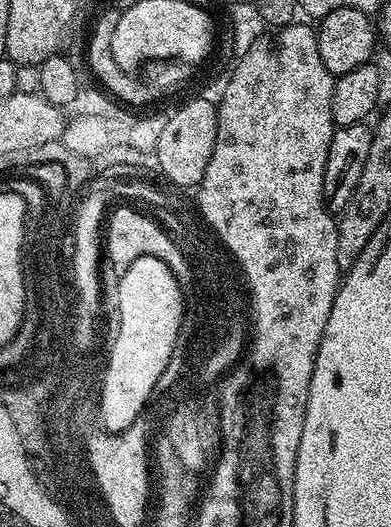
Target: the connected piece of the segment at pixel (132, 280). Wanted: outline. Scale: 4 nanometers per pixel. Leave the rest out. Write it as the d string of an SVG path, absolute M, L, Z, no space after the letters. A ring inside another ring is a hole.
M145 256L135 258L118 282L118 300L115 303L117 310L117 337L112 337L113 343L113 368L109 368L107 374L107 387L105 387L105 412L103 422L109 432L123 431L125 427L131 426L135 418L145 407L149 395L153 392L155 382L163 374L167 366L165 356L169 355L170 346L175 346L177 335L180 333L182 316L185 314L185 301L182 299L181 287L173 276L168 265L159 258Z

